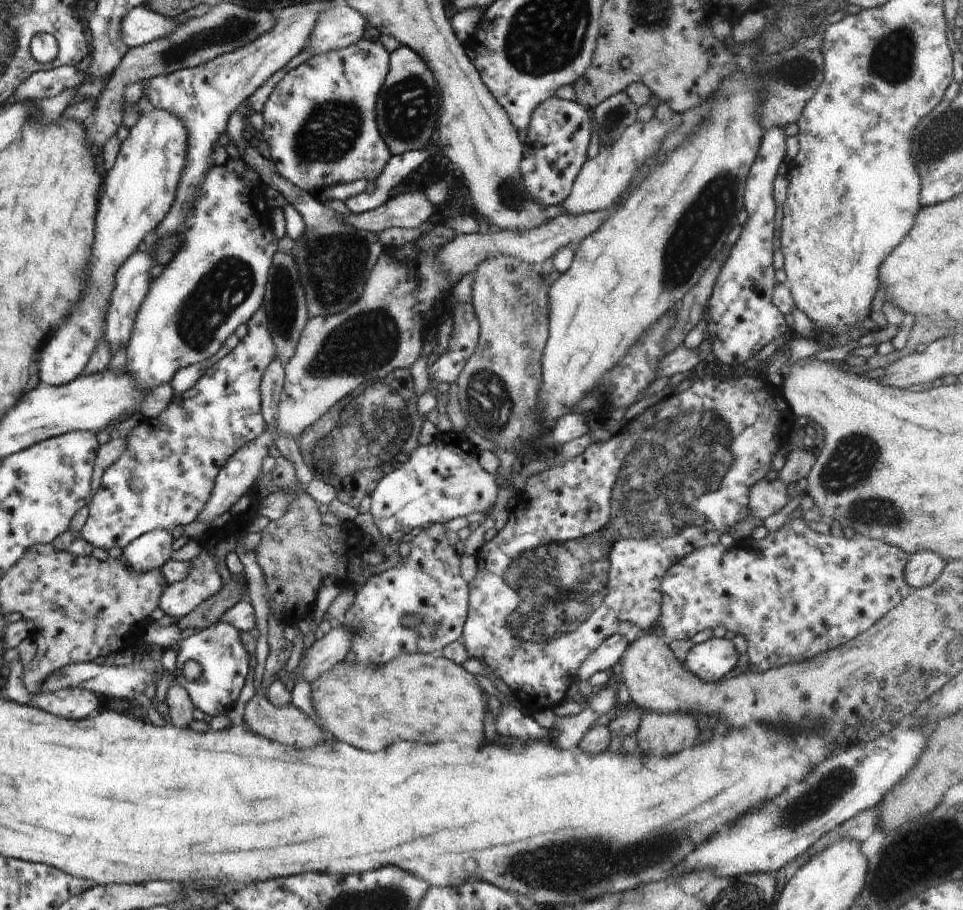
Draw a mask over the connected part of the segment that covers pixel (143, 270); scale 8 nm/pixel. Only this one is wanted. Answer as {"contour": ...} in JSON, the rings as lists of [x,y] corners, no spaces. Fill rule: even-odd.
{"contour":[[[153,247],[144,252],[134,252],[118,268],[115,275],[115,287],[109,299],[108,316],[106,316],[106,344],[112,352],[118,352],[122,346],[126,346],[132,332],[134,318],[140,309],[142,300],[146,299],[146,294],[150,288],[150,268],[155,265]]]}

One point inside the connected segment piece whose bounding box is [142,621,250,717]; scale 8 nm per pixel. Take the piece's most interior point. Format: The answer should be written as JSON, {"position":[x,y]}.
{"position":[219,650]}

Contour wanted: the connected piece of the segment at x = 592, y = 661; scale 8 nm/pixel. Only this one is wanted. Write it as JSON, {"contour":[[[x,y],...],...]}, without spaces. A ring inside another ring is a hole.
{"contour":[[[616,632],[606,638],[606,640],[582,662],[582,666],[579,666],[579,681],[589,680],[596,672],[616,669],[619,660],[626,652],[626,648],[630,646],[632,637],[633,635],[624,636]]]}

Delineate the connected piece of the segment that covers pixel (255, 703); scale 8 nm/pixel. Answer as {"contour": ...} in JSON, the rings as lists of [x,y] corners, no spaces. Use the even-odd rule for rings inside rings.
{"contour":[[[256,691],[254,697],[249,702],[246,702],[243,720],[246,720],[246,724],[248,724],[248,728],[252,732],[260,736],[266,736],[268,740],[274,740],[274,742],[290,744],[294,748],[312,748],[312,746],[322,742],[323,729],[306,713],[300,711],[292,703],[278,708],[276,705],[270,704],[270,701],[266,702],[266,696],[262,691]]]}

